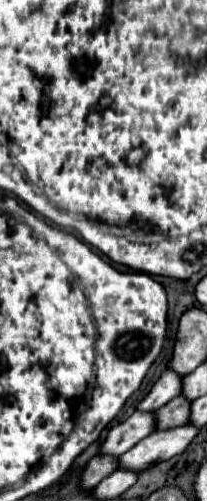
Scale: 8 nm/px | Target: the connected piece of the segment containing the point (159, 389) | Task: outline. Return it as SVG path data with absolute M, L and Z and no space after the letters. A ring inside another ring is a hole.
M165 370L161 374L161 378L153 384L153 388L149 390L149 394L137 404L137 410L141 410L141 412L147 412L147 410L155 412L161 406L165 406L169 400L173 400L175 396L179 396L179 380L181 378L183 376L179 376L179 374L171 372L171 370Z

